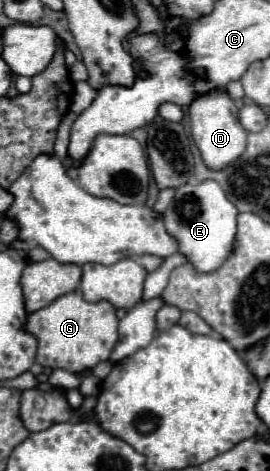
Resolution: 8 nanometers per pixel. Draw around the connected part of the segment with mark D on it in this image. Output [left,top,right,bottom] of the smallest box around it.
[188,89,248,169]

